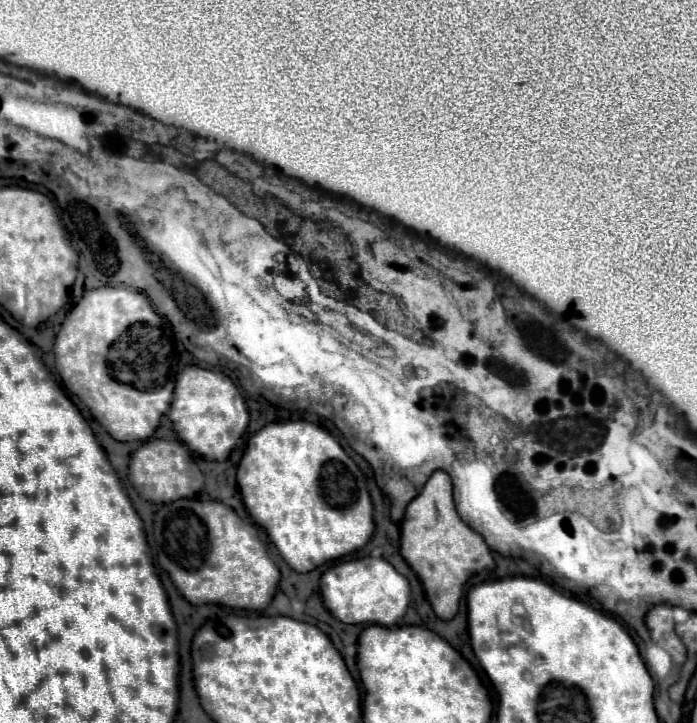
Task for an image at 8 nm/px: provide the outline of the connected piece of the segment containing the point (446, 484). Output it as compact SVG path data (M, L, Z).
M436 470L424 484L422 492L408 504L402 520L400 554L420 576L426 598L434 614L442 620L450 620L458 612L464 582L474 572L494 568L494 558L484 538L458 516L452 500L450 476L442 470Z

